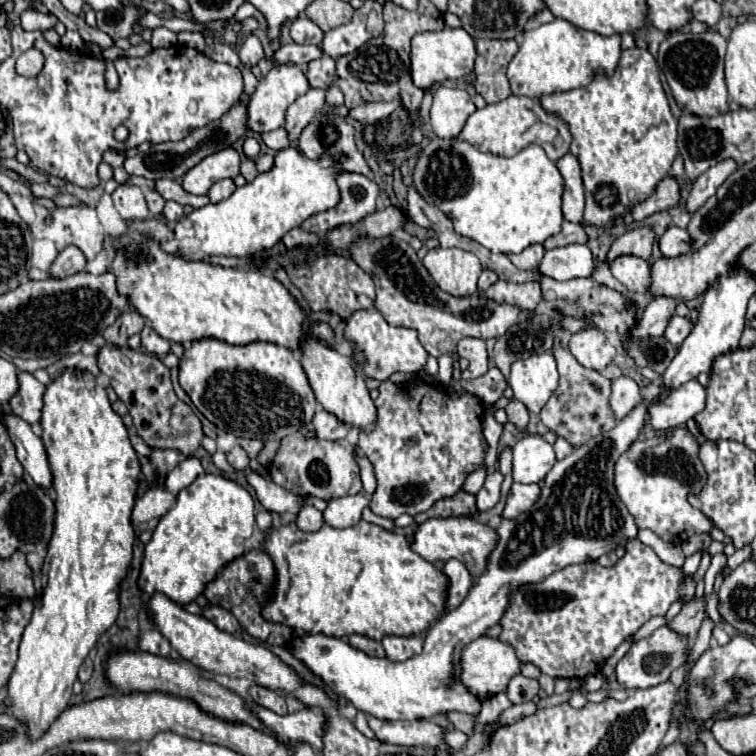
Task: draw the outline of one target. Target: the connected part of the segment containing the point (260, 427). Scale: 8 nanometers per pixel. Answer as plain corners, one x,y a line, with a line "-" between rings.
204,337
192,341
180,359
180,385
196,409
220,431
260,441
280,441
312,421
316,399
298,357
276,343
230,345

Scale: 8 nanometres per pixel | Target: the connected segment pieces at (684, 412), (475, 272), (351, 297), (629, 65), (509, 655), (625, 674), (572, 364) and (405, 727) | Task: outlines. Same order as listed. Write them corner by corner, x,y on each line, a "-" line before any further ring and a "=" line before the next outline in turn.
696,379
684,383
680,389
670,389
666,399
660,399
658,381
642,387
640,393
642,399
648,401
648,425
656,433
684,425
704,409
706,401
706,391
=
436,247
426,253
424,267
430,271
434,283
442,291
454,297
470,297
472,293
476,293
482,265
474,253
456,247
=
320,255
288,269
290,281
302,291
304,301
312,311
328,311
340,319
348,319
358,309
374,305
374,283
356,263
338,255
=
636,47
630,51
622,51
620,63
612,75
596,71
586,87
542,95
540,103
546,111
560,115
568,123
570,133
574,137
570,153
578,159
582,167
582,181
586,191
586,211
584,211
586,223
612,227
616,215
624,215
632,205
644,201
656,189
656,185
668,175
668,169
674,157
678,155
676,149
678,121
674,119
668,107
668,99
660,83
660,69
648,49
=
478,637
476,641
468,643
462,649
462,657
460,657
460,675
458,681
480,701
486,701
490,697
494,697
496,693
502,693
508,689
508,681
512,677
520,675
520,661
514,653
514,649
498,639
490,639
490,637
=
660,627
650,637
636,641
630,647
630,651
620,659
620,663
616,665
616,681
626,691
654,687
654,685
664,683
664,681
670,679
670,673
684,663
686,653
688,653
688,641
686,641
686,637
674,633
668,627
=
556,347
554,359
556,359
558,371
560,371
560,385
554,391
554,395
550,397
550,401
544,405
540,417
542,417
542,423
550,431
554,431
556,435
564,437
574,447
578,447
578,445
584,445
586,441
590,441
592,437
596,437
604,431
610,431
616,425
616,421
612,419
612,413
608,409
610,381
606,377
602,377
598,371
582,367
568,349
=
368,717
370,729
376,733
376,737
384,743
394,745
430,745
446,749
442,743
444,731
438,725
432,725
426,719
416,721
382,721
376,717

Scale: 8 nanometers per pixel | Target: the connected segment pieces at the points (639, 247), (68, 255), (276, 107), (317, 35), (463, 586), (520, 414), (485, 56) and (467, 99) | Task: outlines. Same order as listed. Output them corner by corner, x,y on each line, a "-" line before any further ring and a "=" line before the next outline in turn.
640,225
636,229
626,231
612,243
612,249
608,251
608,259
614,259
624,253
648,259
652,253
652,243
654,243
654,229
=
70,245
70,247
66,247
64,251
58,253
58,257
54,259
48,275
52,279
64,279
64,277
70,277
70,275
82,271
84,265
86,265
86,259
80,253
80,249
76,249
74,245
=
274,65
258,83
256,91
248,97
248,127
254,133
266,133
284,125
284,111
300,95
310,89
310,83
298,65
=
300,15
296,21
292,21
290,37
292,37
296,43
320,45
324,33
322,33
322,29
320,29
316,23
312,23
306,15
=
450,559
442,573
448,577
448,589
446,589
446,611
452,611
456,609
468,595
470,587
472,587
472,577
468,573
468,569
456,561
456,559
=
510,399
510,403
504,407
506,409
506,415
508,415
508,421
512,425
516,425
516,429
520,431
520,435
528,435
528,421
530,421
530,415
528,415
528,409
524,403
516,401
516,399
=
476,39
476,91
486,99
486,103
498,103
506,99
510,83
506,77
506,67
518,51
514,39
=
440,87
434,93
434,103
430,109
432,129
442,139
454,139
460,135
466,119
476,111
476,105
468,91

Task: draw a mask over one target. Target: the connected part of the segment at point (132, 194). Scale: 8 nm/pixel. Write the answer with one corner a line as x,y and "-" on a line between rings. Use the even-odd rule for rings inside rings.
118,185
118,189
112,193
112,201
124,219
146,219
150,215
144,193
136,185

